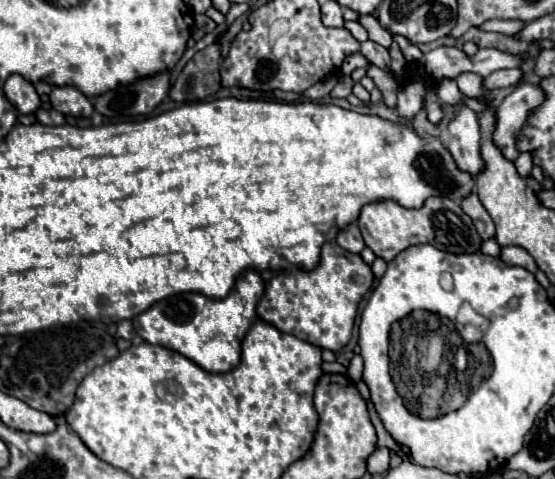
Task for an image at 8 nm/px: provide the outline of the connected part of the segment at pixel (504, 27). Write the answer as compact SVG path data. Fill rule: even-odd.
M495 19L495 21L485 21L479 29L481 29L481 31L497 31L497 33L511 35L511 33L517 33L523 25L525 25L525 23L509 23L509 21Z

